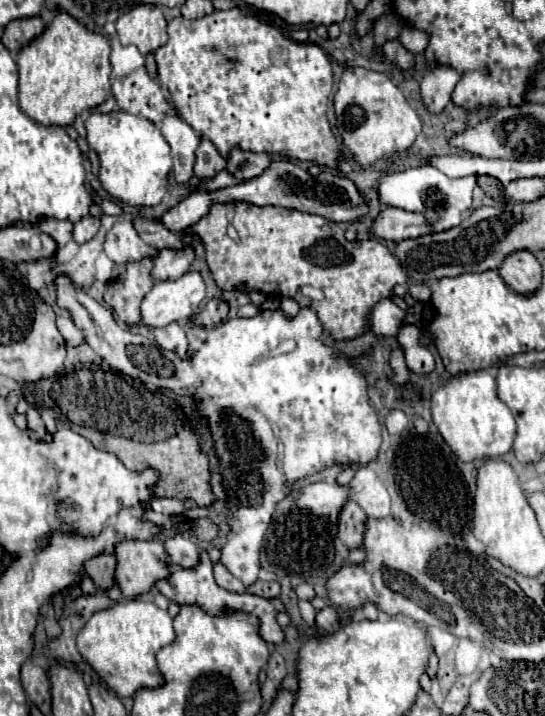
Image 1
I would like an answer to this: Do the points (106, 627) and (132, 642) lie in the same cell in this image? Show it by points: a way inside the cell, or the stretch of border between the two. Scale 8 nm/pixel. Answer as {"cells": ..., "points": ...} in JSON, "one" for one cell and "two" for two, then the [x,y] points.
{"cells":"one","points":[[118,633]]}

